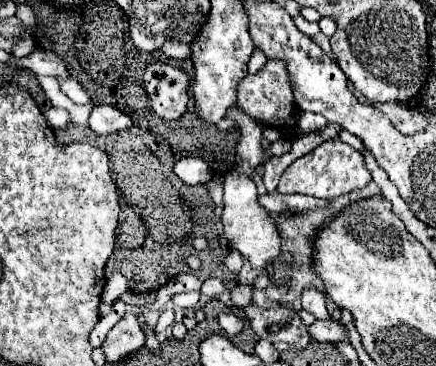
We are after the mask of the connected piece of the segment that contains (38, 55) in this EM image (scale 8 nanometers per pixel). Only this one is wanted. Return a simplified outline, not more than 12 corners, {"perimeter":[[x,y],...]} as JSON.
{"perimeter":[[36,48],[19,65],[37,75],[69,79],[71,71],[61,57]]}

